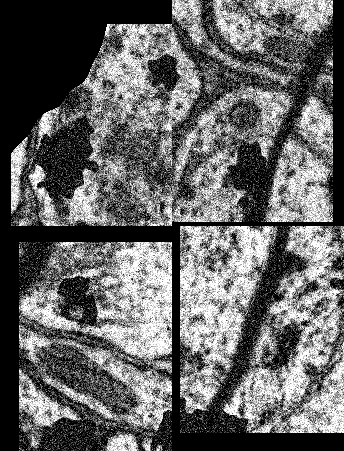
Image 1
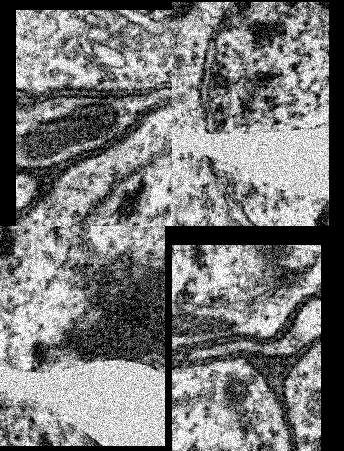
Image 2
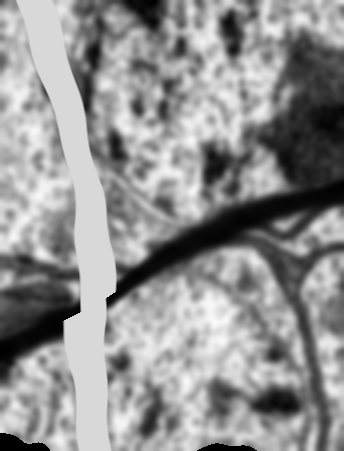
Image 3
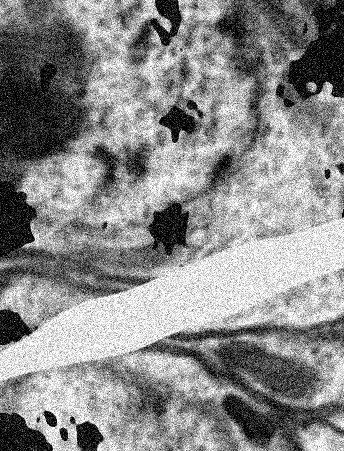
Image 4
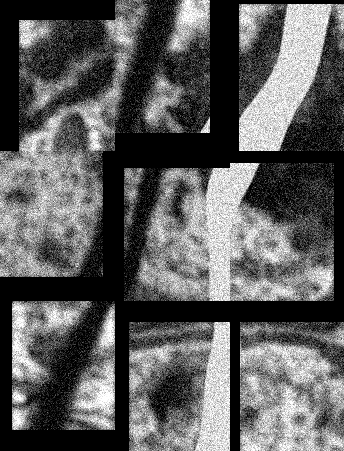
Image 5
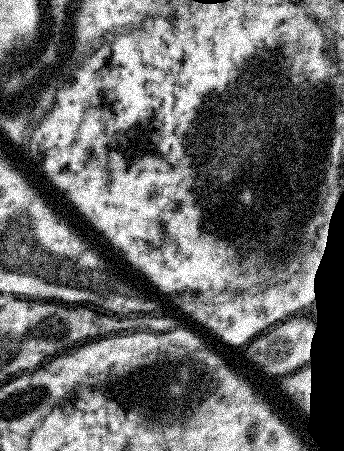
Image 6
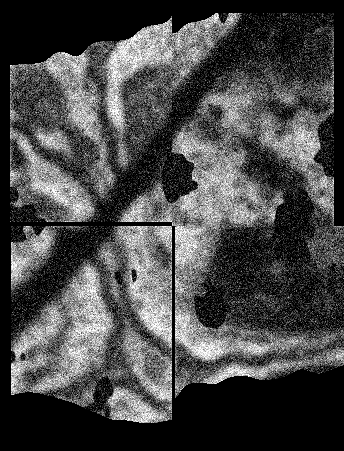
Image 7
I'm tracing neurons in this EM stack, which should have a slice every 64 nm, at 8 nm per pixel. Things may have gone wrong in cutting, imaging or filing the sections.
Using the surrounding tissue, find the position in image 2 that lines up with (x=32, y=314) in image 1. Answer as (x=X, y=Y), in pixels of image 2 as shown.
(x=136, y=84)

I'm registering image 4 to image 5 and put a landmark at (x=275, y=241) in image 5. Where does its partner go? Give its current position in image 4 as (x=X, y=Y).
(x=31, y=184)

